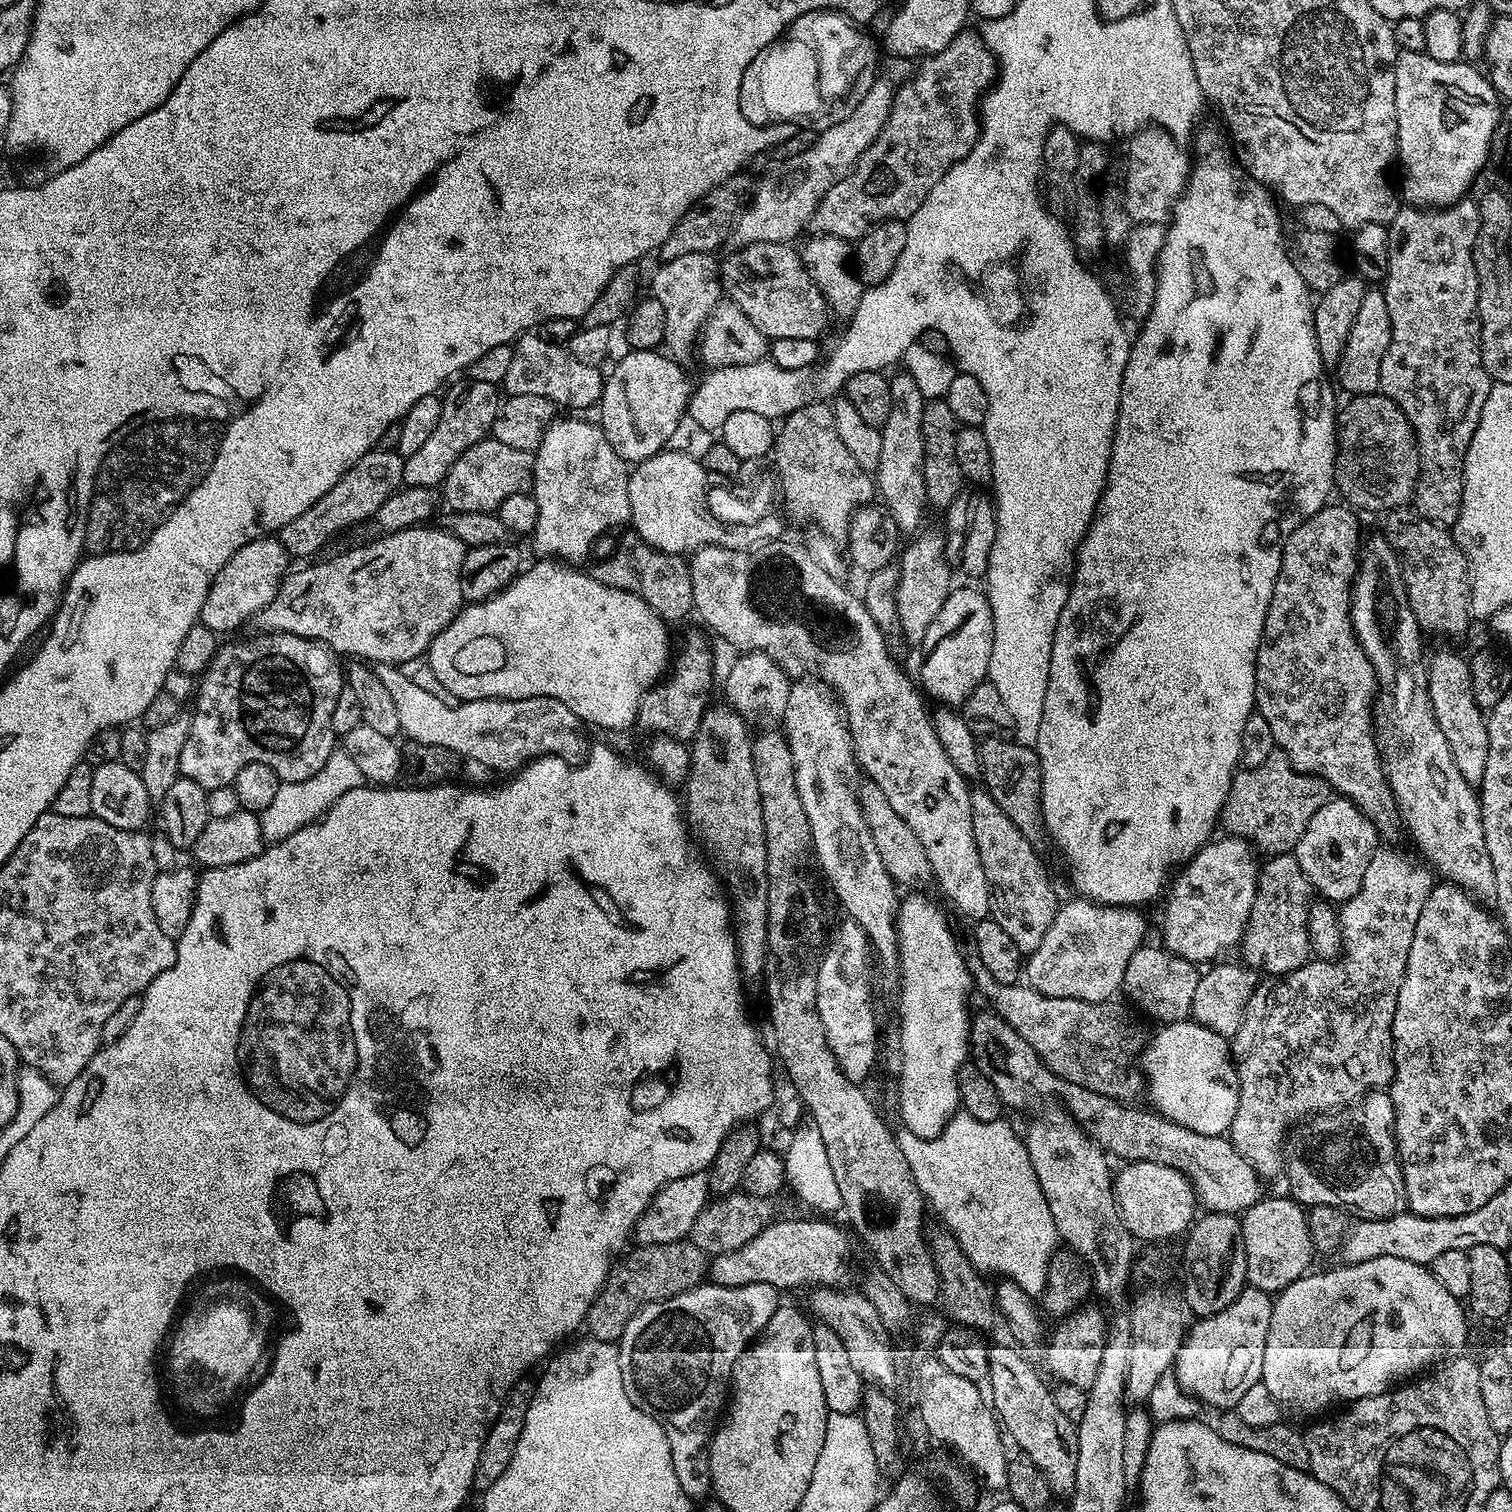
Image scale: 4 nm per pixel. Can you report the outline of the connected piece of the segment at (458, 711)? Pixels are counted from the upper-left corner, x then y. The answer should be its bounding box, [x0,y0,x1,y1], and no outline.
[375,664,586,774]

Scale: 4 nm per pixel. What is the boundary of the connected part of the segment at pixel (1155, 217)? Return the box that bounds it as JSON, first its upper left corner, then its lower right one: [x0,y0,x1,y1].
[1122,126,1190,224]

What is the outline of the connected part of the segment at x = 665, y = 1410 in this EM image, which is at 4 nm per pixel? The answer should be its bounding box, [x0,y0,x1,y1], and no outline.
[618,1282,781,1502]

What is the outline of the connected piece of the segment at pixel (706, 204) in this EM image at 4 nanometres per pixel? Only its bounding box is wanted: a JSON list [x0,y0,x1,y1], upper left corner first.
[658,174,754,261]

